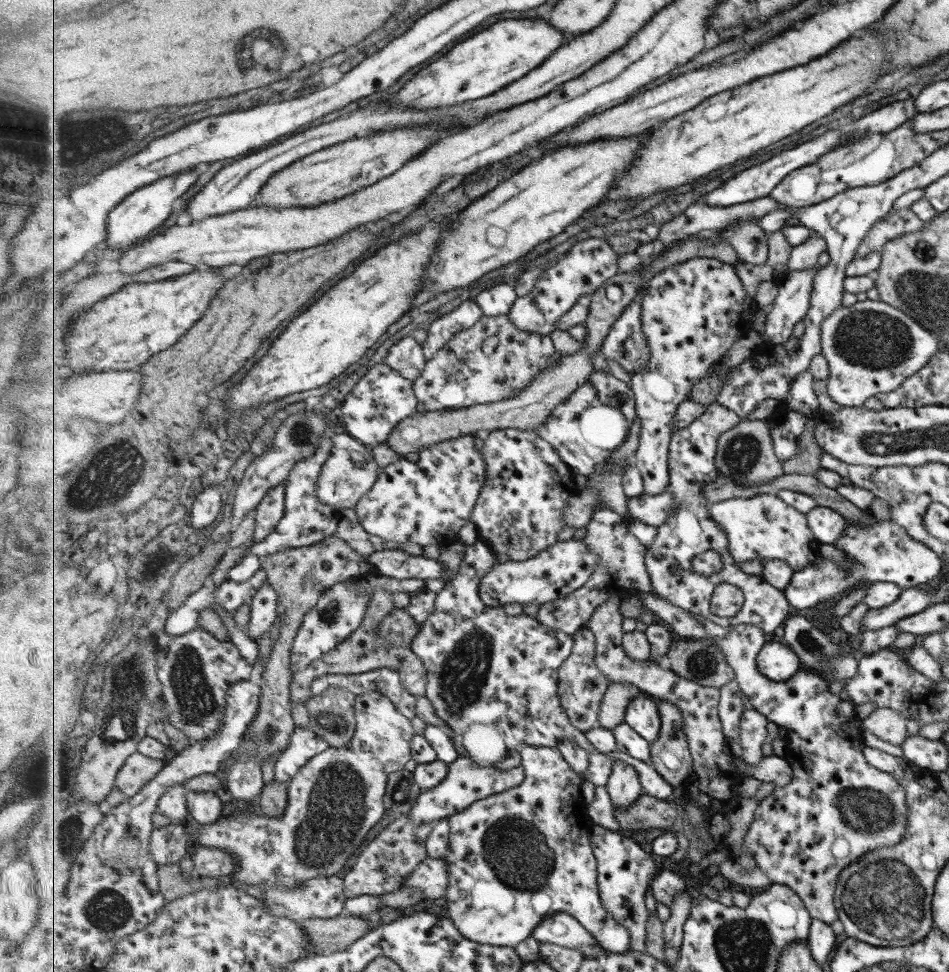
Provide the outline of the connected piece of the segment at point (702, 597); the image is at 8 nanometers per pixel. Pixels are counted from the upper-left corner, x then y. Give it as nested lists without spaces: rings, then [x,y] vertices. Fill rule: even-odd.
[[[717,402],[707,406],[706,411],[701,417],[697,418],[695,422],[692,422],[687,428],[675,432],[670,444],[670,460],[669,460],[669,470],[670,470],[670,486],[669,491],[674,495],[675,499],[678,499],[678,506],[675,509],[674,514],[671,515],[669,521],[665,525],[661,526],[657,530],[657,539],[653,542],[651,547],[647,548],[646,552],[646,566],[651,578],[651,583],[653,583],[653,588],[655,594],[666,598],[671,601],[675,606],[684,608],[689,613],[697,612],[697,614],[702,614],[705,618],[724,626],[725,628],[731,629],[739,624],[754,624],[759,628],[763,628],[765,633],[770,633],[779,628],[781,624],[784,624],[787,620],[787,614],[791,610],[792,606],[769,606],[771,602],[759,602],[765,610],[765,614],[759,614],[755,612],[749,612],[749,606],[747,601],[744,602],[742,609],[734,616],[729,618],[723,618],[713,614],[712,606],[710,600],[715,592],[716,586],[723,583],[734,584],[739,588],[743,589],[746,600],[749,600],[749,586],[747,586],[747,574],[743,572],[743,568],[739,567],[739,564],[735,561],[735,556],[731,554],[731,540],[727,539],[727,531],[723,531],[723,527],[719,525],[718,520],[715,516],[711,515],[711,504],[705,495],[704,488],[710,485],[717,477],[721,476],[718,471],[717,465],[717,454],[719,448],[719,439],[722,434],[725,434],[728,430],[734,429],[743,418],[739,416],[734,410],[723,406]],[[715,549],[723,558],[724,569],[715,574],[712,578],[707,578],[707,576],[699,576],[693,572],[693,558],[699,556],[701,553],[707,552],[709,550]]]

